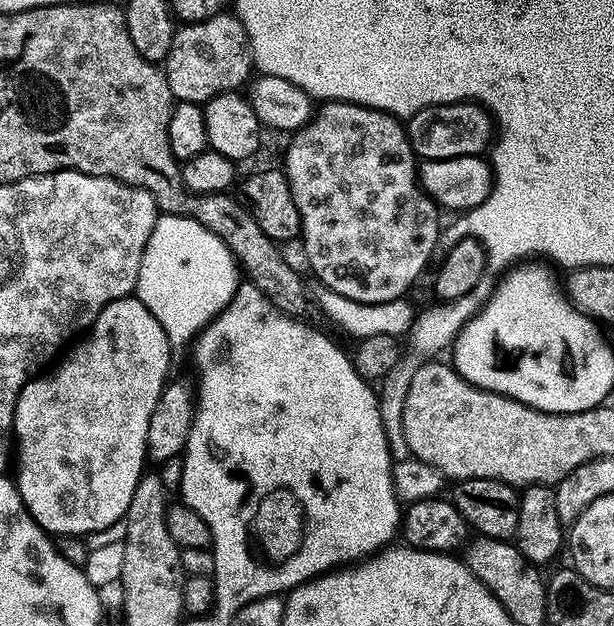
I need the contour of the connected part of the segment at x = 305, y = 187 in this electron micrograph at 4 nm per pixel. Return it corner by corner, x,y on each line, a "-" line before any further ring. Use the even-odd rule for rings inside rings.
324,101
319,104
311,121
289,139
292,140
288,143
288,152
284,155
282,170
290,181
290,189
294,193
294,205
298,205
298,213
302,217
300,229
309,258
309,272
320,278
322,286
329,287
334,294
344,298
341,300
352,305
392,305
403,300
400,298
415,285
416,278
427,269
432,254
437,254
442,230
441,212
438,210
437,203
420,187
418,156
412,151
405,124
395,115
388,115
385,111
373,107
363,107
357,103

